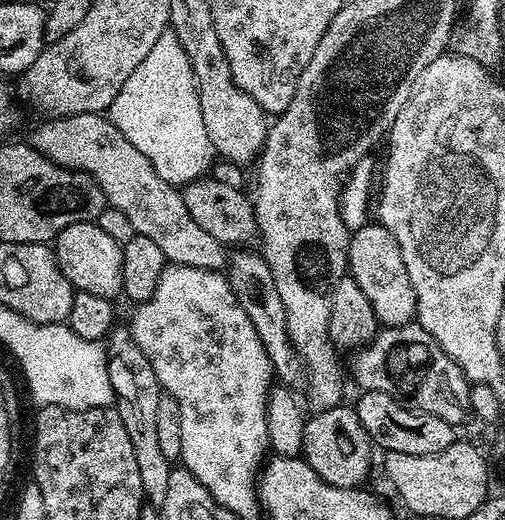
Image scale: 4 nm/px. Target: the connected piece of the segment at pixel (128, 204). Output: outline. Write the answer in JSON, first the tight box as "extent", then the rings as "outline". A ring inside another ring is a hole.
{"extent":[30,112,225,272],"outline":[[[87,112],[48,118],[45,121],[45,124],[40,124],[33,130],[30,137],[32,147],[39,150],[46,159],[53,160],[59,168],[89,172],[98,182],[98,186],[102,186],[104,197],[108,199],[109,205],[122,210],[122,214],[130,218],[130,226],[134,226],[136,235],[145,236],[154,241],[162,249],[165,261],[182,266],[198,266],[211,272],[225,267],[225,245],[220,244],[218,238],[206,234],[206,230],[202,230],[202,226],[198,226],[198,222],[190,218],[190,210],[186,210],[181,189],[175,184],[166,182],[166,178],[162,178],[158,170],[154,170],[150,158],[146,158],[142,150],[137,150],[130,143],[130,138],[126,138],[126,134],[122,134],[122,130],[118,130],[118,126],[114,126],[107,115]]]}

